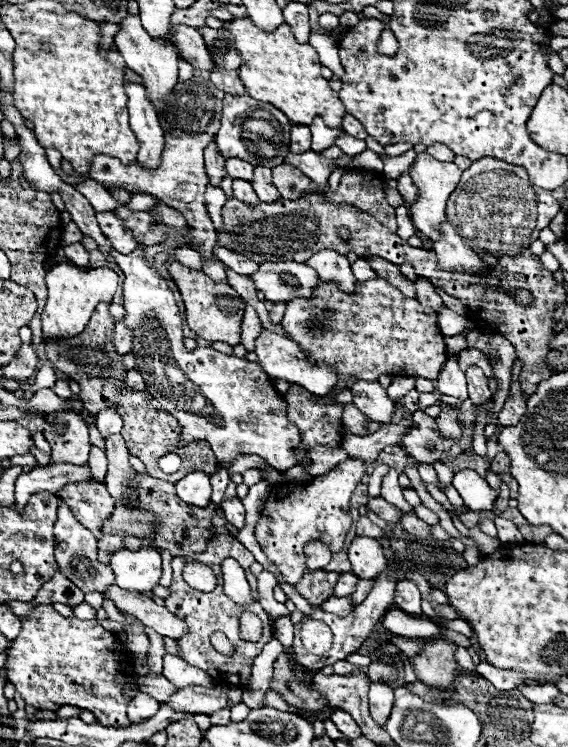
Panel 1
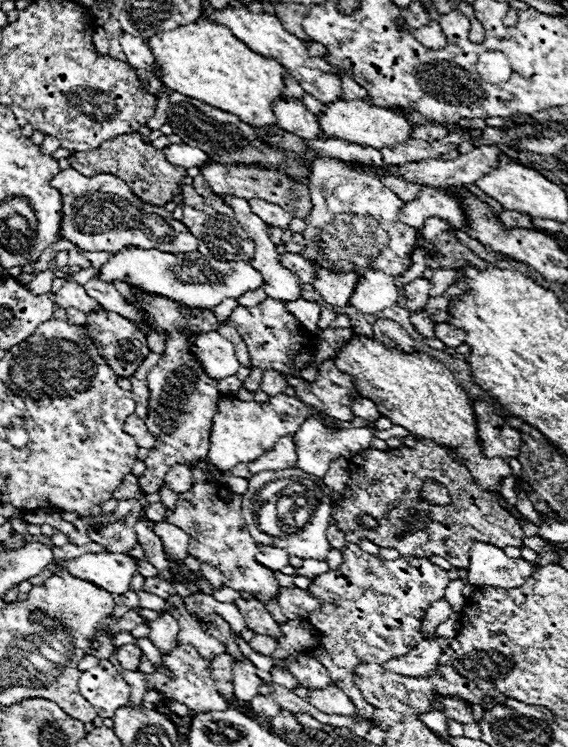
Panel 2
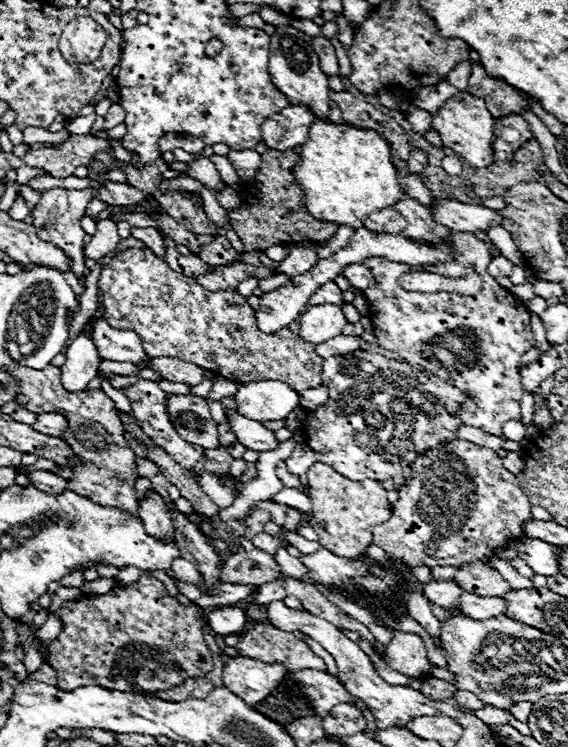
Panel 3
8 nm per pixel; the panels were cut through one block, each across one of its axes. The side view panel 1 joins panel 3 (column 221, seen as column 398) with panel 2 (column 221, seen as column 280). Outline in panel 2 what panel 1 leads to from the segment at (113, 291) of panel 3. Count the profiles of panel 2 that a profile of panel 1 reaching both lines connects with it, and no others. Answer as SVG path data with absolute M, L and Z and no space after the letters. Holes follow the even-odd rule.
M134 288L134 292L144 300L144 304L134 304L134 306L146 314L146 322L138 326L148 332L166 332L162 360L148 374L148 390L150 390L150 408L160 416L160 420L172 420L172 422L148 424L148 430L156 436L156 446L150 452L150 456L144 460L146 472L144 476L138 478L138 484L142 492L150 494L160 490L160 486L164 484L164 476L172 464L190 464L192 460L208 460L206 456L210 448L210 430L212 430L214 414L218 410L220 392L216 388L218 382L212 380L200 368L198 358L190 352L188 338L196 334L216 332L224 322L216 318L214 310L202 310L198 316L192 316L182 312L180 304L166 296L148 294L140 288ZM182 324L190 326L190 332L182 330Z

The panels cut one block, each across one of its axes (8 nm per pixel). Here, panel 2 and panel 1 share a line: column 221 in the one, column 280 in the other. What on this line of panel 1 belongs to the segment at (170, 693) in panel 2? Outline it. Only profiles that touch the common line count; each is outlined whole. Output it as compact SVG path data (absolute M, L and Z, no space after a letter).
M268 690L266 694L264 694L264 704L268 704L268 706L272 706L272 708L278 708L278 710L290 710L290 704L278 694L278 692L274 692L274 690Z

